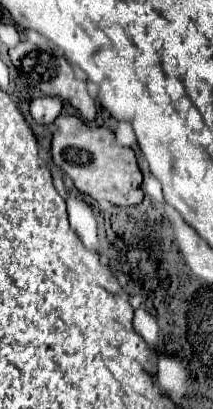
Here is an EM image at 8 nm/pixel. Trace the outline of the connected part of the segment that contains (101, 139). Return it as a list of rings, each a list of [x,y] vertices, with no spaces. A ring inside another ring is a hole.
[[[59,116],[55,122],[55,132],[51,140],[51,156],[57,168],[65,172],[65,176],[73,182],[73,186],[95,198],[107,200],[115,206],[133,206],[143,200],[141,192],[141,170],[135,160],[135,152],[131,148],[121,146],[115,140],[115,134],[97,124],[83,122],[77,116]]]

